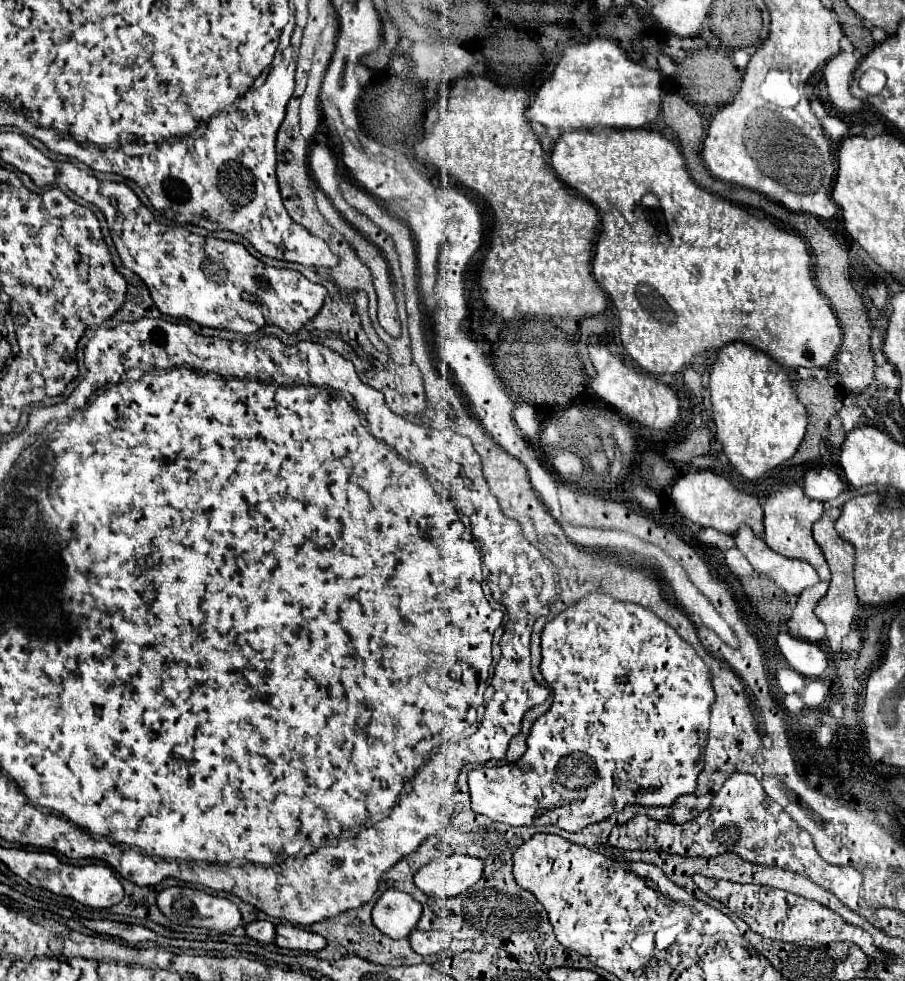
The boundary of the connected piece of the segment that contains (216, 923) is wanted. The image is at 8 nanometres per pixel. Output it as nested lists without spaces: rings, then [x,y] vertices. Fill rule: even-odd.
[[[172,886],[172,888],[164,888],[158,894],[158,908],[162,910],[162,914],[172,920],[174,924],[184,924],[184,926],[196,926],[196,928],[210,928],[210,930],[218,930],[218,932],[230,932],[236,926],[242,924],[242,914],[238,910],[238,906],[228,900],[228,898],[218,898],[212,896],[204,890],[198,888],[190,888],[190,886]]]

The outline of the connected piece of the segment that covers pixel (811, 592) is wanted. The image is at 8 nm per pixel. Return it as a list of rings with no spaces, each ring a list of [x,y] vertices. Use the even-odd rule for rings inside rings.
[[[818,582],[816,586],[806,588],[800,594],[800,598],[796,602],[796,608],[792,612],[792,618],[790,618],[796,626],[798,636],[808,640],[808,642],[814,642],[814,644],[820,644],[826,638],[826,628],[822,626],[822,622],[814,614],[816,604],[826,594],[826,590],[828,590],[828,582]]]

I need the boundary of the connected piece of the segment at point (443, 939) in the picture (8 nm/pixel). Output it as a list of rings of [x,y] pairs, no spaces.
[[[412,930],[410,936],[410,946],[414,952],[422,954],[422,956],[434,956],[434,954],[440,954],[444,952],[450,942],[452,942],[452,936],[442,932],[442,930]]]

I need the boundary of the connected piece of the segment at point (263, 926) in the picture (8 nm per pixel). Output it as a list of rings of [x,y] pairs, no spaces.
[[[260,920],[250,922],[250,924],[246,924],[246,934],[258,942],[264,942],[264,944],[274,942],[274,924],[272,922],[260,922]]]

